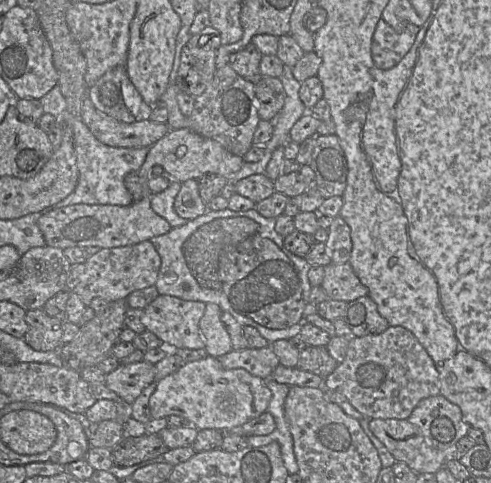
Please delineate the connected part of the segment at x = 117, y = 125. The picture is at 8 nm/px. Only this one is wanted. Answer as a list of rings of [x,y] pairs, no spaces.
[[[88,96],[82,102],[81,119],[100,142],[112,147],[151,147],[170,130],[177,130],[151,119],[133,123],[119,121],[96,109]]]

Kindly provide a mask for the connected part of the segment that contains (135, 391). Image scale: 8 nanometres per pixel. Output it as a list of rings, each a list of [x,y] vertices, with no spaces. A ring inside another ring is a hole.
[[[142,360],[120,365],[107,374],[106,386],[119,395],[124,401],[133,404],[142,391],[156,381],[156,366]]]

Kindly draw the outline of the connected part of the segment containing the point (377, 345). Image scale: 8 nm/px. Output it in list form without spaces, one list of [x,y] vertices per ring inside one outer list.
[[[402,326],[350,340],[344,361],[324,378],[323,388],[343,394],[367,419],[408,419],[421,400],[440,394],[434,361],[415,335]]]

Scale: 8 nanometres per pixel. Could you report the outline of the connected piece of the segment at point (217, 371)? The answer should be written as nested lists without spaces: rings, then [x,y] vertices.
[[[207,355],[184,363],[174,373],[157,380],[156,390],[150,397],[150,414],[152,419],[180,416],[197,430],[230,431],[267,412],[271,398],[267,380],[242,368],[225,369],[219,358]]]

